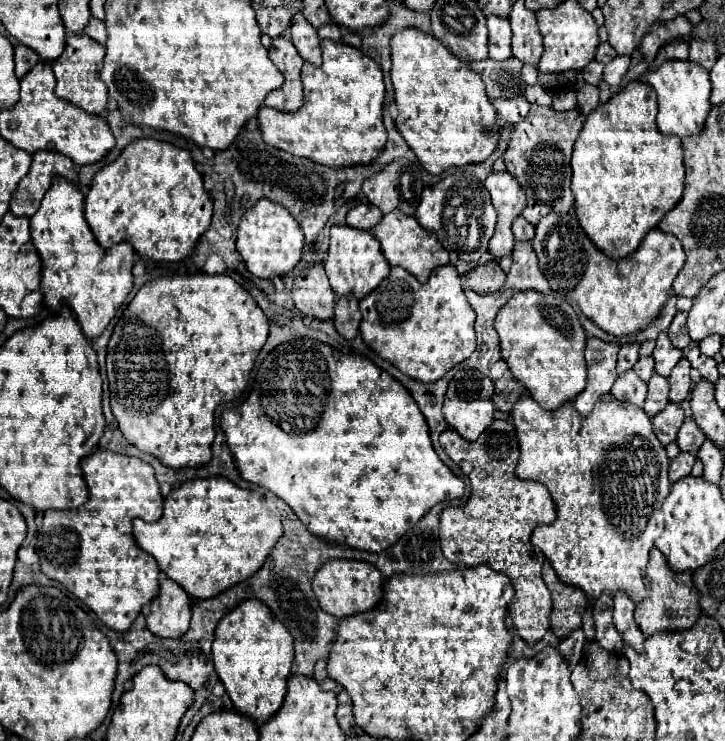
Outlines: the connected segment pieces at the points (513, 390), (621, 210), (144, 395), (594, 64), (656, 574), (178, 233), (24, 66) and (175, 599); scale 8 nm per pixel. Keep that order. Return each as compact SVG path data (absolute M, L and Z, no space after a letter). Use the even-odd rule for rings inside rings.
M514 377L498 379L498 381L494 381L492 401L498 411L508 413L512 409L512 405L516 403L516 399L522 395L522 391L524 391L524 385L520 381L516 381Z
M630 81L626 87L620 89L620 93L616 93L610 101L600 103L584 121L584 127L574 143L574 153L572 153L572 193L576 197L574 207L576 207L576 217L582 225L582 229L586 231L586 235L592 239L592 243L604 251L606 255L610 255L612 259L624 259L628 257L632 251L638 249L640 241L644 239L644 235L658 225L658 221L662 219L662 215L666 211L670 211L682 197L682 189L684 189L684 151L682 151L682 141L676 135L662 135L656 127L656 113L658 113L658 103L656 103L656 91L644 83L644 81Z
M194 273L194 275L174 275L174 277L158 277L140 287L136 297L128 303L124 313L120 315L114 333L108 343L108 355L106 355L106 371L108 371L108 383L110 383L110 405L112 413L120 425L122 435L128 439L128 443L136 445L140 451L150 453L158 457L164 465L168 467L198 467L210 461L212 451L210 445L214 441L214 409L220 401L230 401L236 399L244 393L248 379L250 379L250 369L254 367L254 359L258 351L264 347L268 337L268 317L264 317L264 311L256 305L252 295L238 285L230 275L218 273L218 275L208 275L208 273Z
M595 60L590 62L583 70L582 75L586 83L597 86L603 75L604 65Z
M652 547L648 569L646 569L646 579L650 583L650 593L644 601L640 601L636 605L636 613L634 613L634 619L636 619L638 627L642 629L644 637L654 635L656 631L688 629L696 623L696 619L700 617L702 611L698 605L696 585L692 583L692 571L674 571L668 565L664 553L658 551L656 547Z
M136 139L124 147L118 159L104 165L94 175L90 191L84 199L84 217L96 241L104 249L120 241L128 241L140 255L154 261L180 261L194 251L198 237L208 229L212 217L212 199L204 189L202 175L196 171L190 151L156 139Z
M18 45L16 53L14 53L14 61L16 61L16 77L22 79L28 73L28 69L32 69L32 65L36 65L40 61L40 57L38 57L38 53L32 53L30 47Z
M172 579L160 581L158 597L150 601L148 629L158 637L180 637L190 625L190 597Z

